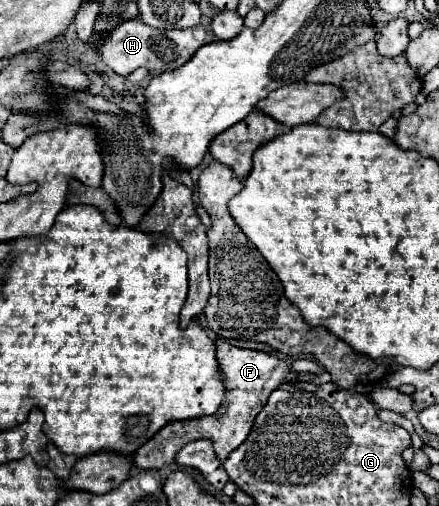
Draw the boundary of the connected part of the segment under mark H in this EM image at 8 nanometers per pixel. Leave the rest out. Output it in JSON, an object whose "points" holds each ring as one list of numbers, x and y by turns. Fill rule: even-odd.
{"points":[[131,18,127,22,117,24,97,42,97,54,119,76,129,76,139,66,145,66,151,72,165,72,183,66,195,54,197,48,213,40,215,36,211,34,211,30,203,26,195,26,187,30,157,30,143,24,139,18]]}

